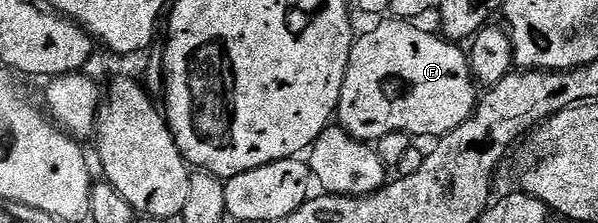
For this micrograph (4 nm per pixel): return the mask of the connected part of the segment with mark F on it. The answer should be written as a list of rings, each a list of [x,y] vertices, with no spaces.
[[[390,19],[391,21],[383,21],[380,25],[372,27],[368,33],[360,32],[356,36],[355,44],[351,46],[351,54],[349,55],[349,67],[345,71],[345,83],[341,87],[341,99],[339,100],[339,108],[337,110],[338,124],[343,126],[345,131],[349,131],[358,139],[368,143],[377,143],[385,135],[393,135],[394,133],[409,133],[412,138],[431,137],[430,139],[438,139],[447,133],[453,132],[457,127],[461,127],[461,123],[465,123],[465,119],[471,117],[471,112],[477,104],[477,82],[475,76],[471,73],[471,68],[467,62],[466,52],[458,44],[452,43],[442,36],[434,37],[431,33],[426,33],[423,29],[418,29],[418,24],[412,23],[407,19]]]

